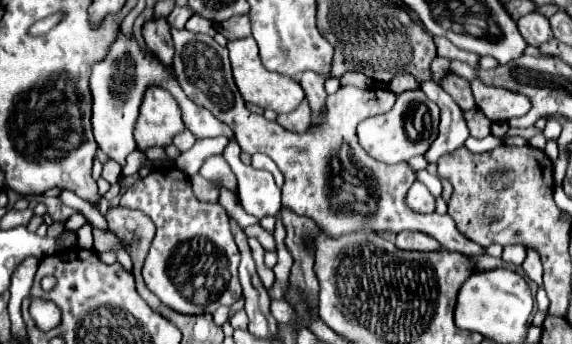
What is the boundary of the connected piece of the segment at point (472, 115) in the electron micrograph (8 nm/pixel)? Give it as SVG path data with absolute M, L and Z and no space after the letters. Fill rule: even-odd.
M470 109L464 113L466 115L466 123L470 129L470 135L476 139L484 139L490 135L490 125L492 121L480 111L480 109Z

